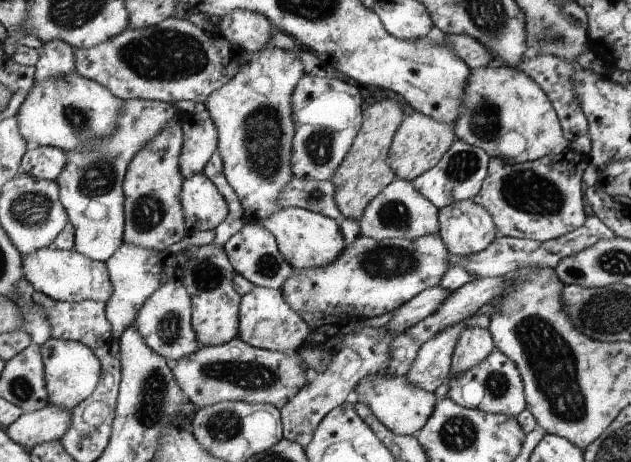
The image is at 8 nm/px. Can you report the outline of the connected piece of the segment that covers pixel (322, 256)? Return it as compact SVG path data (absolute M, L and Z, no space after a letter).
M284 207L264 221L264 227L276 237L280 252L295 271L321 269L333 265L347 248L340 224L333 218L302 207Z

